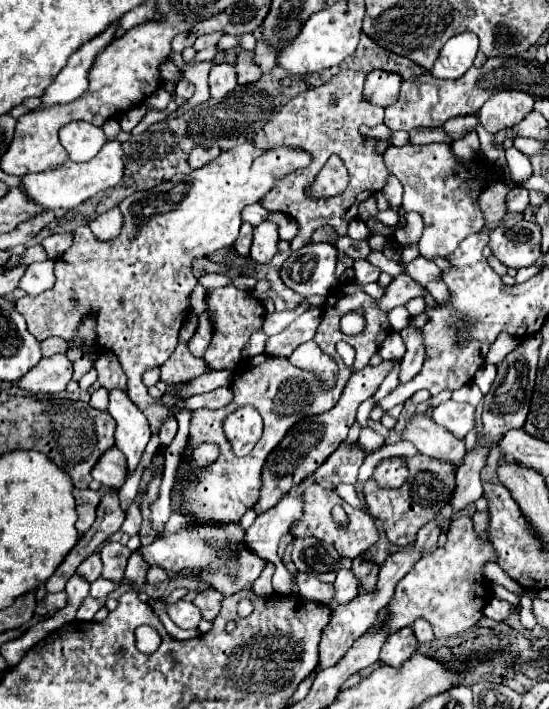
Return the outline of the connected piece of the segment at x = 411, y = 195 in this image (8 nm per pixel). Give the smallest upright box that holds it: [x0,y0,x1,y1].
[384,144,500,258]

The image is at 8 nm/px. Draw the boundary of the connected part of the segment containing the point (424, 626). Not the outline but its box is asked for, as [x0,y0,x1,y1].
[412,620,434,642]

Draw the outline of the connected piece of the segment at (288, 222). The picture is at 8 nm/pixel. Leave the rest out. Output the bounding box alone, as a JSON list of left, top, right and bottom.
[266,214,298,242]

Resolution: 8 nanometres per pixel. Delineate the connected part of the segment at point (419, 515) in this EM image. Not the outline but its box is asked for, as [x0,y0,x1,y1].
[364,454,456,546]

